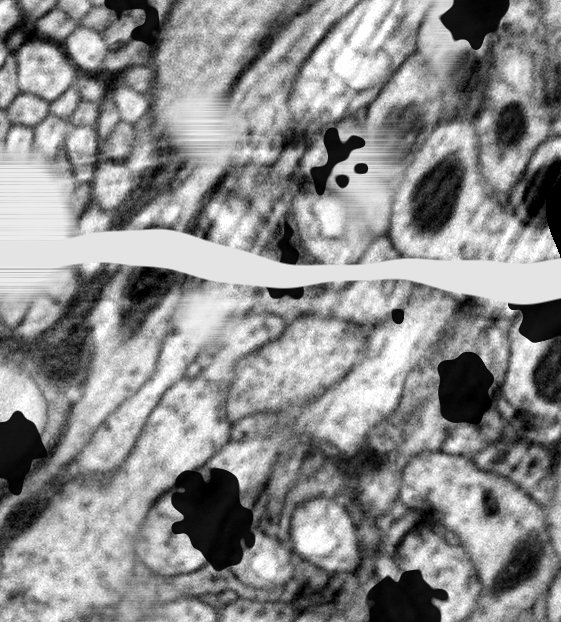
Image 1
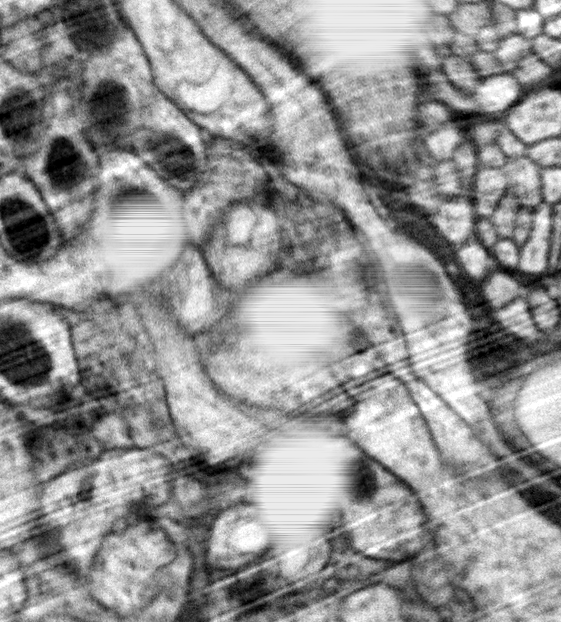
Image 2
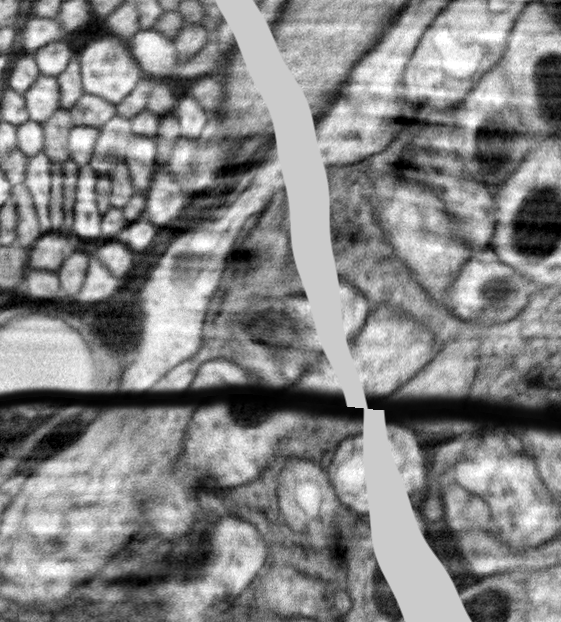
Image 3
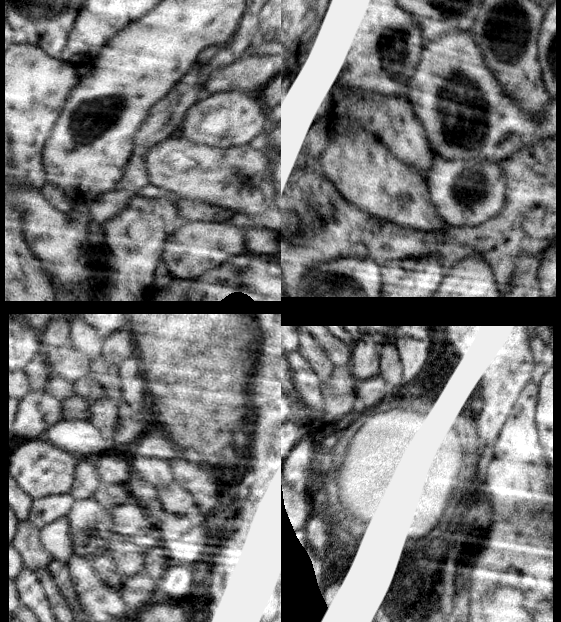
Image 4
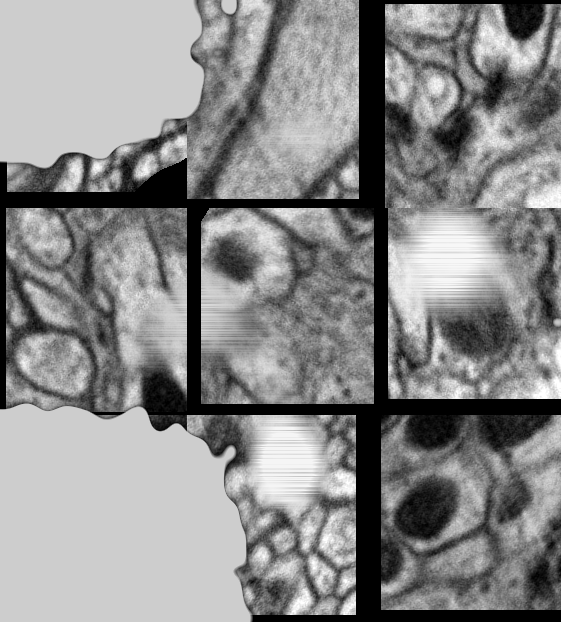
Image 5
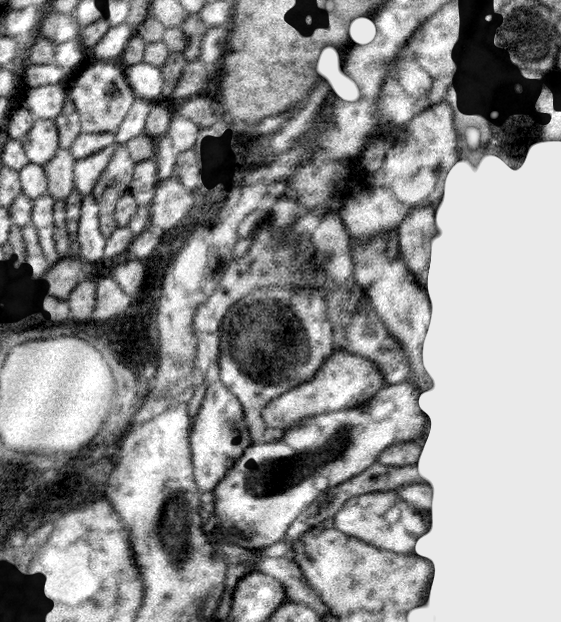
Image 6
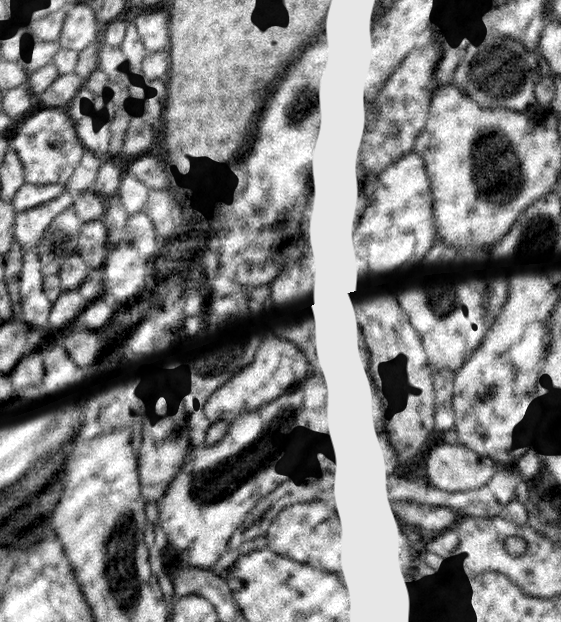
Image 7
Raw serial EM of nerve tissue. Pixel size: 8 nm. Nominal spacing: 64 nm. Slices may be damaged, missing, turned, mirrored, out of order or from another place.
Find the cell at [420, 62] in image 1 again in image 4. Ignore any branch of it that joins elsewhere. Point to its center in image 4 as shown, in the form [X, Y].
[381, 48]

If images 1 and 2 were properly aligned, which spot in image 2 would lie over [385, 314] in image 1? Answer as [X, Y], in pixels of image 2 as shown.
[184, 318]

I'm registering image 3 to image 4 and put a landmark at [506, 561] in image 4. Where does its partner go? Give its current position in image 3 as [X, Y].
[82, 466]

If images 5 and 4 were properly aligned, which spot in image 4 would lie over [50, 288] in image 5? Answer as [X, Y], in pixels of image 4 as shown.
[261, 57]

